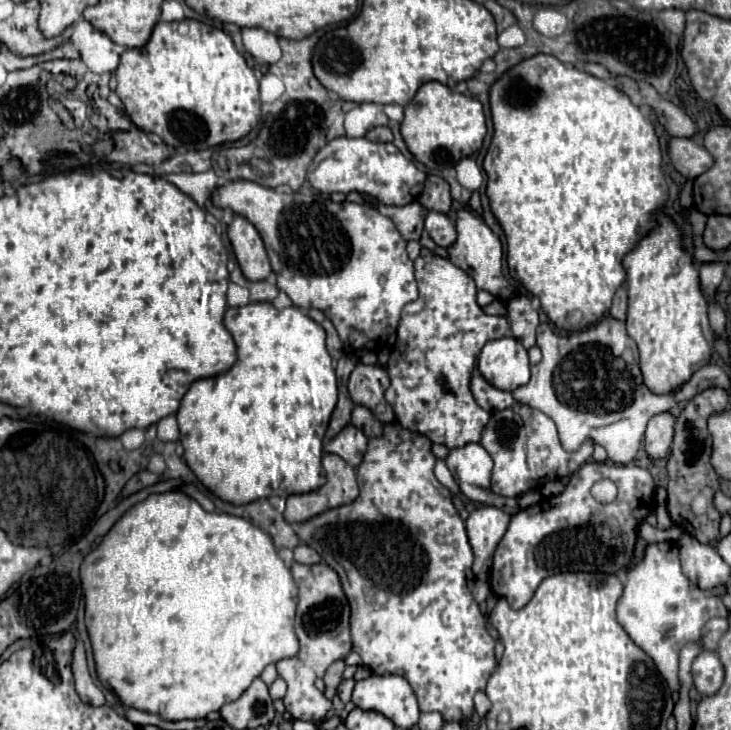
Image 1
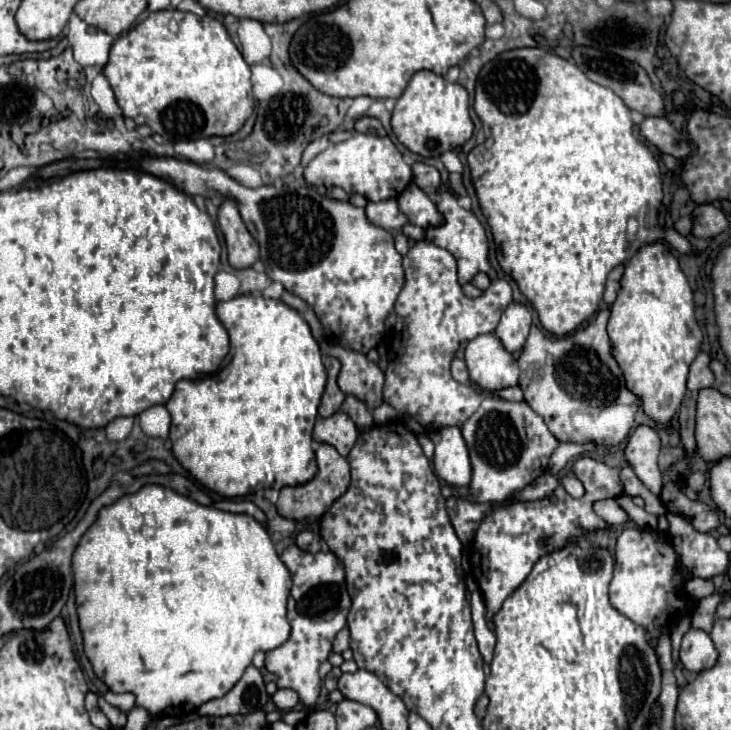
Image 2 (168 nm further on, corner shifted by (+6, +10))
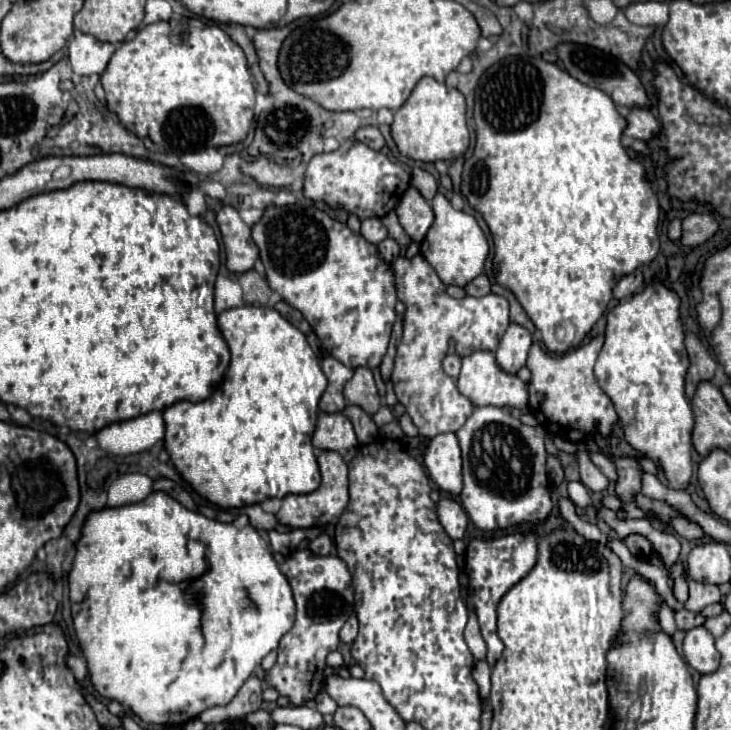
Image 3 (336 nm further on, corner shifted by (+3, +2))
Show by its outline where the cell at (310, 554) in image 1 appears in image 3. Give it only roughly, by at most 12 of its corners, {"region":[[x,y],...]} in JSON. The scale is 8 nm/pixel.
{"region":[[327,533],[309,543],[315,555],[329,555],[331,537]]}

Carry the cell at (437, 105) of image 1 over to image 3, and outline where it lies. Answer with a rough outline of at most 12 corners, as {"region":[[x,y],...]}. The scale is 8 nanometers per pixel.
{"region":[[423,77],[395,111],[401,155],[453,161],[469,147],[465,97]]}

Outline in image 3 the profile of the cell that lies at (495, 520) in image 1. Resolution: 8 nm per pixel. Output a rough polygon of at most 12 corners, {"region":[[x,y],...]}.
{"region":[[455,499],[437,503],[439,523],[451,539],[461,539],[469,521]]}

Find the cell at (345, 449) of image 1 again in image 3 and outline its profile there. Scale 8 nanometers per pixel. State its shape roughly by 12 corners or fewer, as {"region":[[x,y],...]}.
{"region":[[321,411],[313,447],[337,451],[349,463],[357,453],[351,421]]}

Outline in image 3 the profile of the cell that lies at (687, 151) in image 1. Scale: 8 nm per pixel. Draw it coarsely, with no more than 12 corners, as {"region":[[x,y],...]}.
{"region":[[645,107],[629,109],[623,133],[649,141],[659,131],[657,117]]}

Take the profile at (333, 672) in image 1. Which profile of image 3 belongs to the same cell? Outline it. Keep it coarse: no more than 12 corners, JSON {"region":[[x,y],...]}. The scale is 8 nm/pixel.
{"region":[[355,613],[341,629],[341,641],[353,643],[357,637]]}

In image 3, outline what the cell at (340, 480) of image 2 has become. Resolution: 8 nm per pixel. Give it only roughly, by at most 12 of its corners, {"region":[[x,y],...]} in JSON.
{"region":[[317,457],[317,491],[281,499],[277,521],[293,529],[333,523],[349,501],[347,463]]}

